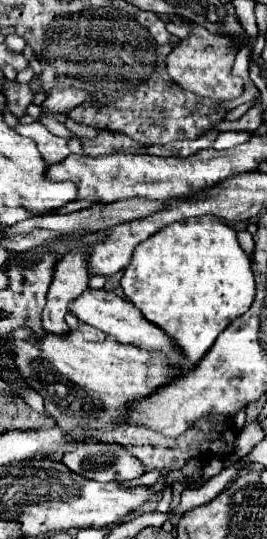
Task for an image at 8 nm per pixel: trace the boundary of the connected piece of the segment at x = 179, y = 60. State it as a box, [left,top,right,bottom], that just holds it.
[167,24,245,100]

